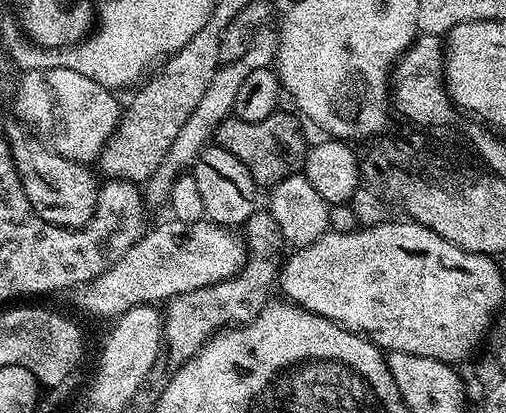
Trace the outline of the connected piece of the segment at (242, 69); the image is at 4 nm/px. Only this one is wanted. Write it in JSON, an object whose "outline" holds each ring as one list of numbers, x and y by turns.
{"outline":[[268,29,257,33,253,45,249,45,248,51,240,59,220,66,219,72,215,74,212,83,209,84,209,89,205,89,205,94,201,96,201,102,197,105,197,109,193,109,193,114,189,117,189,121,185,121,181,133,177,133,173,145,169,145,169,153,165,153,165,161,161,161,161,165,157,165,157,173,153,173,153,177,147,179,145,199,148,204,162,203,163,205,168,202,171,186,174,185,175,180,188,169,194,168,195,160,203,152,204,147,212,142,215,128,221,125,221,121,232,118,237,92,245,81,245,77,249,77,249,73,254,73,257,69,271,67,275,62,278,48,278,30]]}

